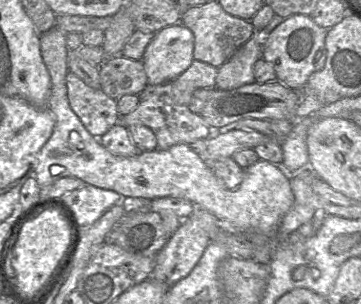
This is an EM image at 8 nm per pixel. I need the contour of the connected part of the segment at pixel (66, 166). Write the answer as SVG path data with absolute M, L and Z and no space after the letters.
M55 27L40 35L42 59L51 78L48 108L55 117L53 133L34 162L34 178L40 189L61 178L75 177L89 185L115 191L126 198L144 198L149 201L163 197L187 199L197 209L211 213L232 234L258 233L272 237L278 233L281 220L294 203L290 177L278 165L259 159L244 170L241 184L235 190L229 190L216 177L213 169L187 144L124 157L110 153L99 139L93 137L69 104L66 85L69 72L67 34Z

